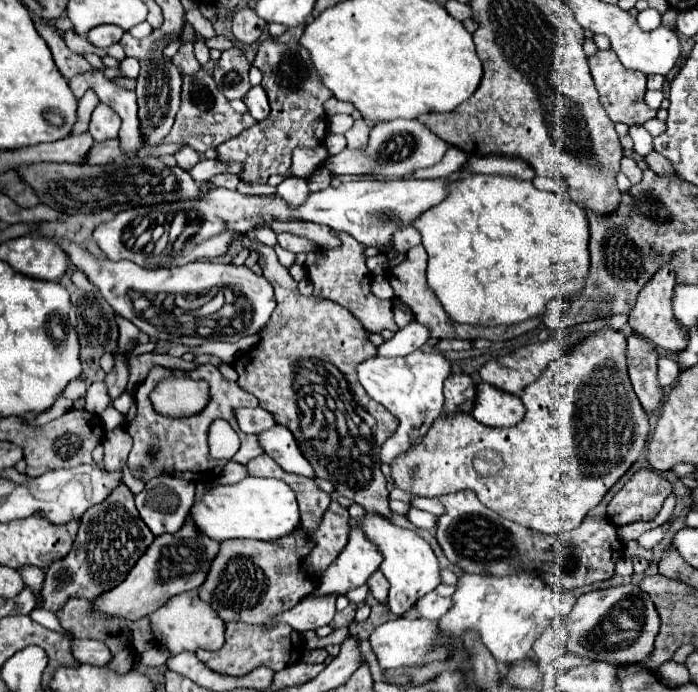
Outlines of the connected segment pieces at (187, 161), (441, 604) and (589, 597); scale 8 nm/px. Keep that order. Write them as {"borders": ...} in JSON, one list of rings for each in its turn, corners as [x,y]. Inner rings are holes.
{"borders":[[[[185,147],[185,149],[181,149],[179,153],[175,153],[175,159],[177,159],[177,165],[179,165],[181,169],[191,171],[191,167],[193,167],[193,165],[197,165],[201,157],[199,157],[199,153],[197,153],[197,151],[193,151],[191,147]]],[[[427,593],[423,599],[417,601],[417,615],[425,617],[425,619],[441,619],[445,615],[445,611],[449,611],[449,607],[453,605],[451,597],[439,597],[437,593]]],[[[621,585],[581,595],[563,623],[569,633],[565,643],[567,653],[587,657],[591,661],[633,665],[643,663],[653,653],[661,619],[645,591],[637,585]]]]}

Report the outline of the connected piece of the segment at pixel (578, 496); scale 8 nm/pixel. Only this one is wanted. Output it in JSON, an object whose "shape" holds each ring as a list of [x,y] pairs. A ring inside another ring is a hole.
{"shape":[[[611,327],[597,329],[561,355],[561,359],[549,363],[543,375],[521,391],[521,401],[527,413],[525,419],[513,427],[485,427],[475,423],[471,415],[439,417],[421,445],[411,447],[405,455],[397,455],[397,459],[393,459],[391,479],[395,487],[417,497],[441,497],[471,489],[485,507],[497,511],[501,517],[517,521],[523,527],[555,535],[579,527],[585,515],[603,501],[607,491],[641,457],[649,437],[649,419],[631,387],[625,353],[627,343],[621,331],[613,331]],[[485,449],[495,451],[501,457],[503,465],[497,473],[481,475],[475,469],[473,459]]]}

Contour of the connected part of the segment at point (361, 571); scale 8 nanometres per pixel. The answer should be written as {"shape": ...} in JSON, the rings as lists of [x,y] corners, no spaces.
{"shape":[[[355,503],[355,505],[349,507],[349,515],[355,519],[355,527],[351,527],[351,531],[349,531],[349,541],[347,541],[345,549],[339,553],[339,557],[327,567],[327,571],[321,573],[319,583],[317,583],[317,587],[313,589],[311,597],[329,595],[329,593],[345,595],[347,591],[365,585],[367,579],[369,579],[369,577],[379,569],[379,565],[381,565],[381,553],[377,551],[377,547],[373,547],[373,543],[369,541],[369,537],[363,535],[363,529],[361,529],[361,521],[363,521],[363,517],[367,515],[365,509]]]}

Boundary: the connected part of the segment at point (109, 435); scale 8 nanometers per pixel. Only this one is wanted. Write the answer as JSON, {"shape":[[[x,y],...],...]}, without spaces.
{"shape":[[[117,427],[113,431],[105,433],[105,459],[103,465],[109,469],[123,469],[131,451],[131,439],[129,433],[123,427]]]}

